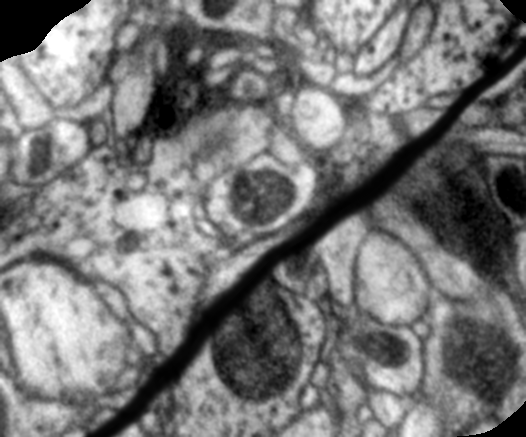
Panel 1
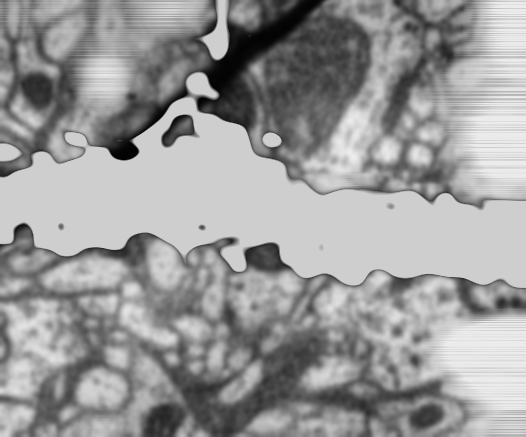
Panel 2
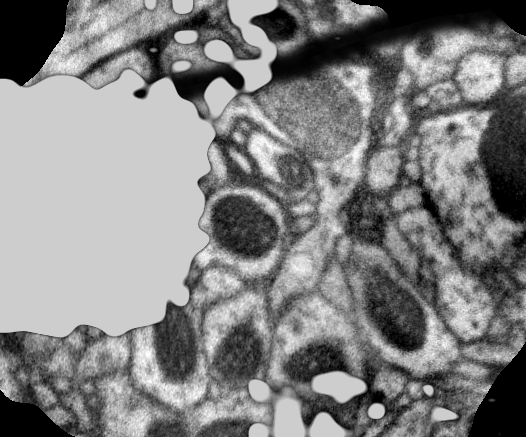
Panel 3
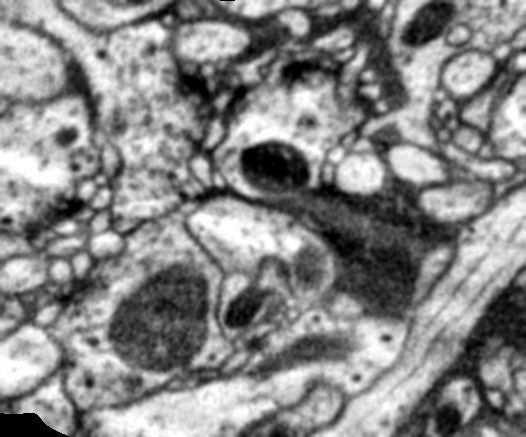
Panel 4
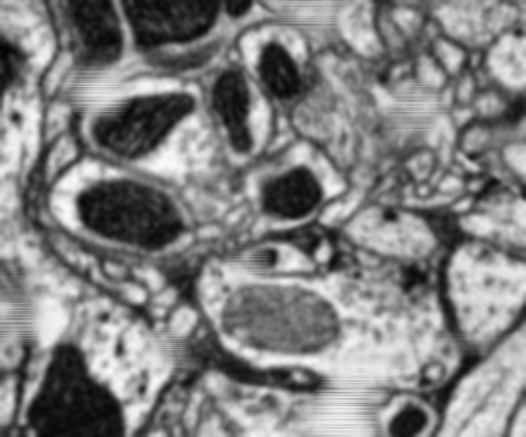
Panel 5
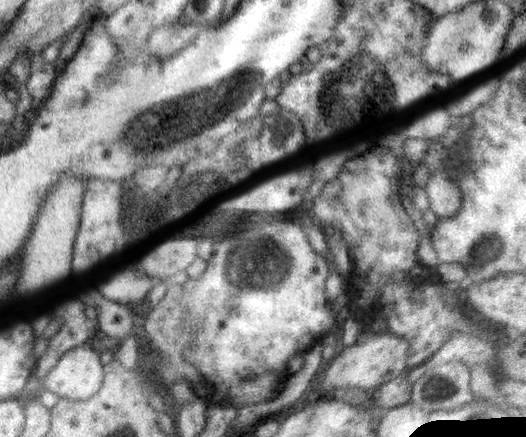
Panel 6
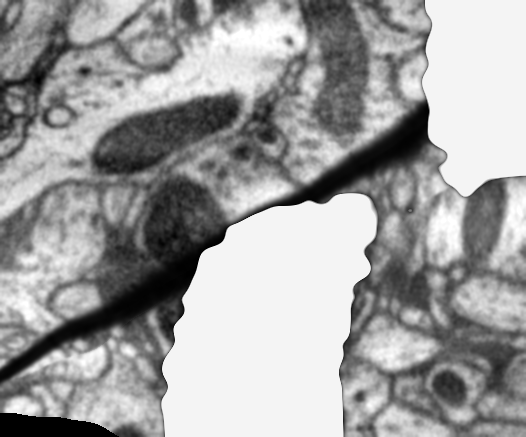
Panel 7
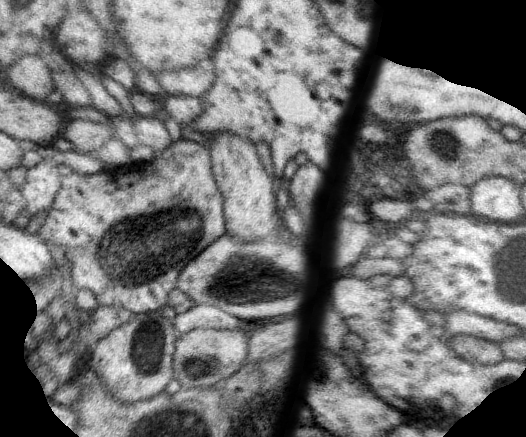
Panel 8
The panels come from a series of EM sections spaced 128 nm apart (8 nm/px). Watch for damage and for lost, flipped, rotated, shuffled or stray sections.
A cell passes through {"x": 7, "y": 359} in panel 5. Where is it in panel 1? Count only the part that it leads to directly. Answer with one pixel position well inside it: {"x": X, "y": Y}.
{"x": 421, "y": 19}

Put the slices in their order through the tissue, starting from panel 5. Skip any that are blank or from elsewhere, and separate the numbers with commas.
5, 3, 8, 1, 2, 4, 6, 7

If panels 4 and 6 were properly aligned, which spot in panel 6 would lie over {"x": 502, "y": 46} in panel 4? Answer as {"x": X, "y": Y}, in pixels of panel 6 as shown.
{"x": 55, "y": 410}

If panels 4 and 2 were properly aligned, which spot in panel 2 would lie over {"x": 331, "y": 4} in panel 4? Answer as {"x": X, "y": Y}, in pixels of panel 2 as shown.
{"x": 247, "y": 436}

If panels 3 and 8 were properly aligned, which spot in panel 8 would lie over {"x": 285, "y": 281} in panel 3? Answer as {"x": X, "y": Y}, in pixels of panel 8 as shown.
{"x": 281, "y": 320}

